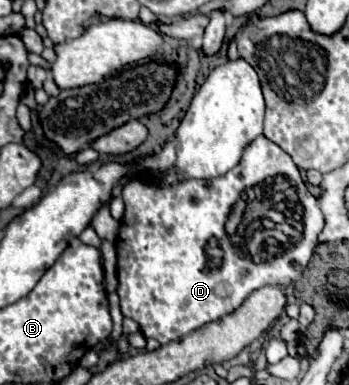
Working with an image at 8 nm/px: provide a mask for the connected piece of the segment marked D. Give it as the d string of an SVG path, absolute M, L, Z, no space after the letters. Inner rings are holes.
M265 136L253 140L245 148L241 164L221 178L189 178L173 186L163 186L141 176L129 180L123 188L123 200L125 214L115 240L121 312L141 326L145 338L155 338L161 344L179 340L203 324L231 314L257 288L285 288L293 284L311 260L323 230L323 214L299 170L291 164L291 158ZM277 190L283 190L283 196L279 196Z

